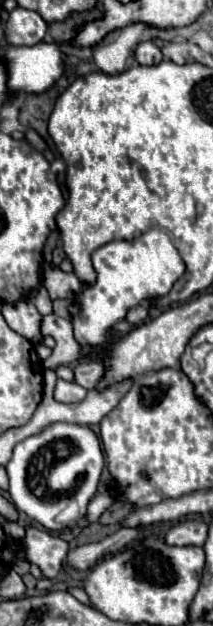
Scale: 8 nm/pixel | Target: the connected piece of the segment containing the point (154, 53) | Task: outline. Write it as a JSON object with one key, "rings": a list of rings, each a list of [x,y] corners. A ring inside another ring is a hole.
{"rings":[[[145,41],[145,43],[139,43],[137,49],[135,49],[135,59],[139,65],[155,65],[163,59],[159,47],[151,41]]]}

